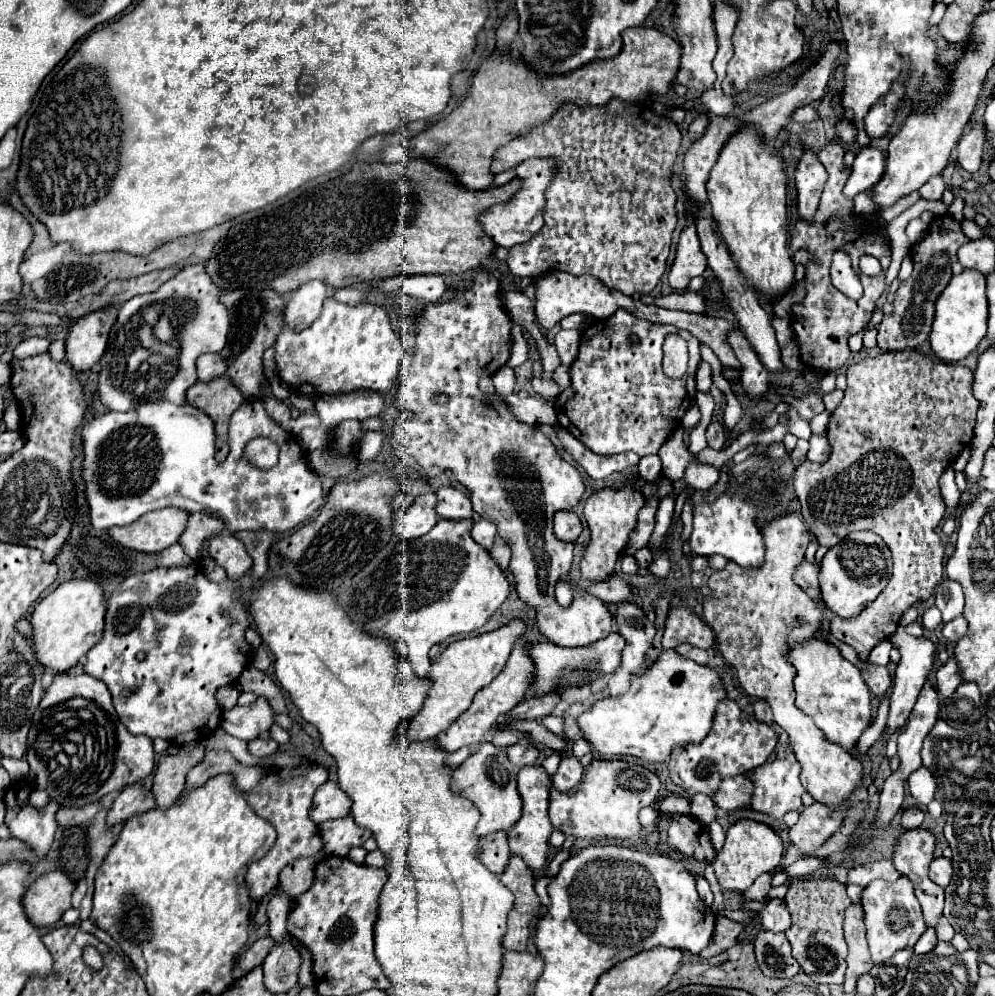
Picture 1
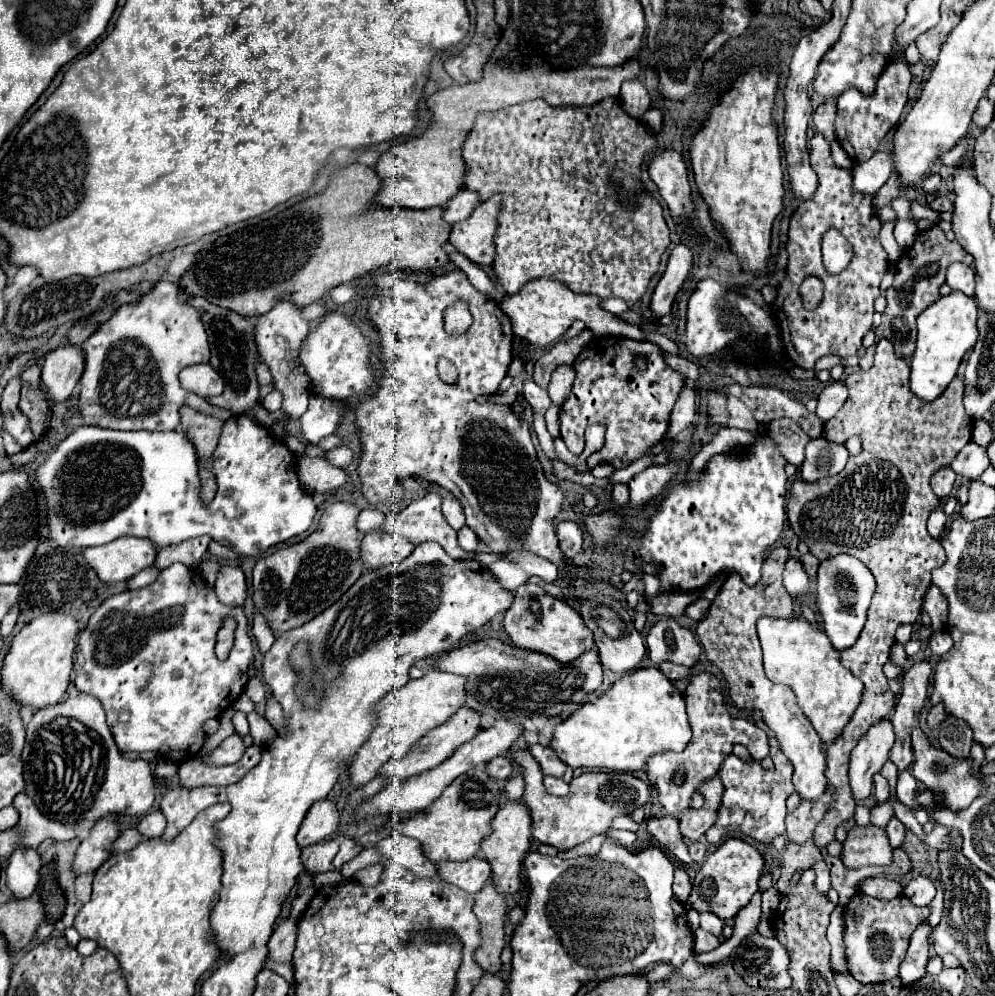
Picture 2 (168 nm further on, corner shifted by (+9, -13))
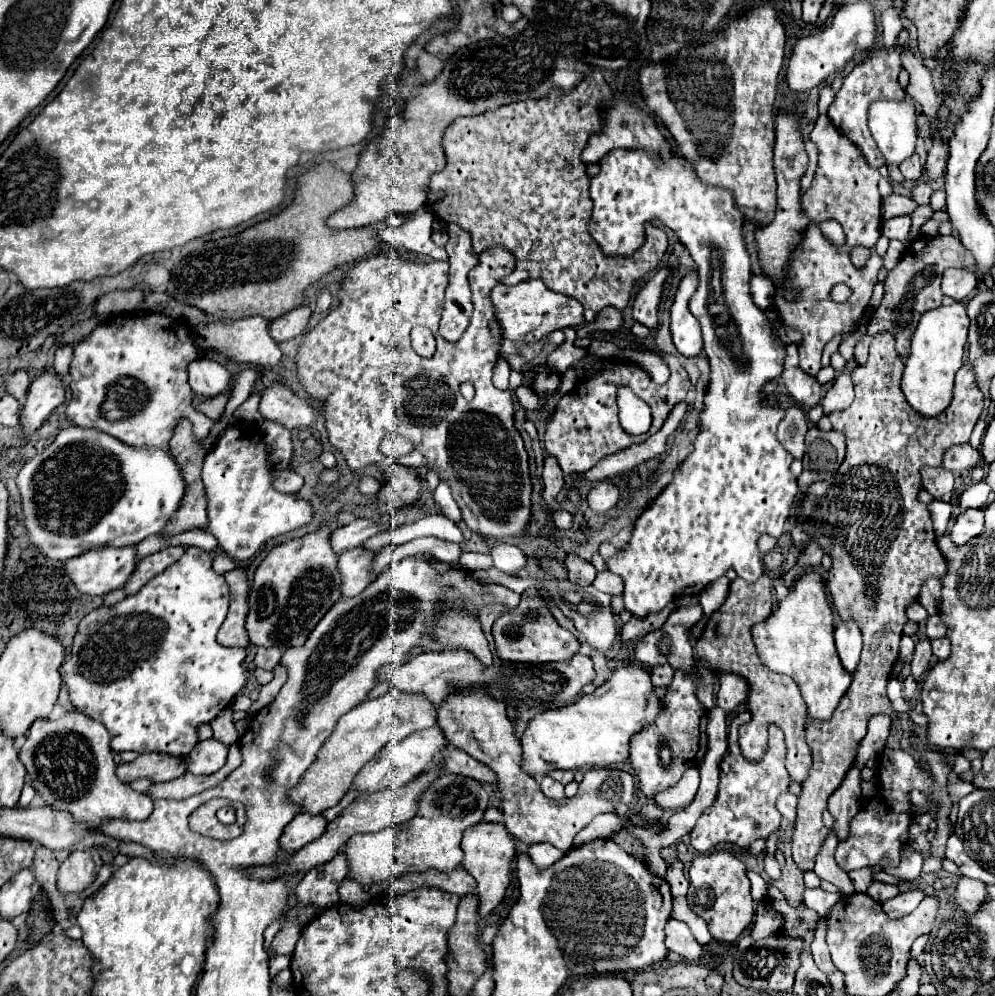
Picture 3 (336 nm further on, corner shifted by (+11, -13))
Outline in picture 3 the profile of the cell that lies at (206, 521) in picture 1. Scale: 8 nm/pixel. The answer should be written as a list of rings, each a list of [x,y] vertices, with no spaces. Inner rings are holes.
[[[171,546],[171,548],[167,548],[167,550],[161,550],[161,552],[155,552],[155,554],[151,554],[151,556],[143,558],[143,560],[137,564],[133,576],[125,582],[125,586],[123,586],[125,594],[135,594],[135,592],[137,592],[139,588],[143,588],[151,578],[155,578],[157,574],[161,574],[169,564],[177,562],[181,556],[183,556],[183,546]]]

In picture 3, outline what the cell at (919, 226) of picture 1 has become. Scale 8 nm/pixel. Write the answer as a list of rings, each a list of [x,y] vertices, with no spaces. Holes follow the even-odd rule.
[[[897,216],[897,218],[883,222],[883,236],[887,236],[889,240],[899,240],[901,244],[907,246],[911,242],[909,232],[911,232],[911,218],[909,216]]]

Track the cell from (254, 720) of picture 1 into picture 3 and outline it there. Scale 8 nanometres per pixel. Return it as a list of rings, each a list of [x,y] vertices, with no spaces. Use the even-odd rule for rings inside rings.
[[[215,738],[197,742],[197,748],[187,756],[187,772],[193,774],[213,774],[225,766],[229,748]]]

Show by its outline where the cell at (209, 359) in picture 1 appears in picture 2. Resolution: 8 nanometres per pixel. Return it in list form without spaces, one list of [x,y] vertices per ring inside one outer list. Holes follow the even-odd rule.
[[[193,364],[193,366],[185,366],[179,374],[181,386],[189,392],[195,392],[197,396],[203,398],[211,398],[211,396],[219,396],[225,388],[223,378],[213,370],[211,364]]]

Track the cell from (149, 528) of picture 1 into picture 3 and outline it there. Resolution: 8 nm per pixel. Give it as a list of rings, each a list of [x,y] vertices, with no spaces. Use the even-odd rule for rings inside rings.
[[[95,548],[65,562],[65,574],[89,596],[121,588],[137,566],[137,548]]]

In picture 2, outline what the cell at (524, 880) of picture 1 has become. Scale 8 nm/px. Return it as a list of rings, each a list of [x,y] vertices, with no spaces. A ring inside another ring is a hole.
[[[489,882],[475,896],[473,914],[479,920],[481,944],[475,950],[475,962],[487,974],[495,974],[501,970],[501,950],[505,942],[505,920],[507,920],[507,904],[505,896],[495,892],[495,886]]]

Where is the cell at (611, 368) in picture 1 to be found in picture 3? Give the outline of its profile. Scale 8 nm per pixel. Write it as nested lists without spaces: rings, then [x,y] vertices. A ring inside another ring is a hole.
[[[668,355],[668,364],[670,365],[670,377],[665,384],[655,384],[653,378],[639,364],[617,362],[617,360],[605,360],[605,368],[597,370],[597,374],[583,376],[577,382],[577,386],[573,388],[573,392],[563,396],[555,406],[553,418],[547,424],[545,440],[543,440],[547,454],[557,458],[565,474],[573,474],[573,472],[583,474],[589,468],[593,468],[603,456],[615,454],[631,444],[645,442],[651,434],[655,434],[663,426],[673,404],[685,400],[689,386],[691,386],[689,376],[677,357]],[[621,386],[629,386],[651,408],[653,424],[649,432],[641,436],[631,436],[621,428],[619,418],[617,418],[617,390]]]

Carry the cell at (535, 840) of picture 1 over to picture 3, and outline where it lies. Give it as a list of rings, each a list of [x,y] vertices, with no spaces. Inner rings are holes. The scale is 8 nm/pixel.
[[[479,822],[473,828],[467,828],[461,840],[461,848],[465,852],[463,868],[475,876],[477,880],[477,896],[481,900],[481,916],[487,916],[493,908],[497,908],[505,896],[505,890],[509,886],[509,868],[511,860],[515,856],[515,840],[509,836],[507,828],[503,824],[495,822]]]

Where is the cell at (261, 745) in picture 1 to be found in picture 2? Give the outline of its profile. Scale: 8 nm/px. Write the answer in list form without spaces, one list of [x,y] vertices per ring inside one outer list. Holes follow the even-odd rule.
[[[249,746],[245,754],[241,756],[239,762],[221,766],[221,768],[211,768],[199,760],[187,760],[181,764],[177,776],[179,776],[179,786],[183,788],[199,788],[199,786],[229,786],[241,780],[255,764],[261,760],[261,748],[259,746]]]

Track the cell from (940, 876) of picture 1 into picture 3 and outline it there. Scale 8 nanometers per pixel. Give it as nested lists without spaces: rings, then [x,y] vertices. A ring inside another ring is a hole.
[[[911,888],[911,890],[901,892],[901,894],[897,894],[895,898],[887,900],[887,902],[883,904],[883,910],[885,910],[885,914],[891,916],[891,918],[903,918],[903,916],[911,914],[911,912],[919,906],[919,902],[921,902],[923,898],[925,898],[925,892],[923,892],[923,890]]]

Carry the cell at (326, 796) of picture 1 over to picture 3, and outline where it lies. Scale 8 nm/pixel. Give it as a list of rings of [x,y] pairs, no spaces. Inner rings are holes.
[[[299,812],[291,824],[285,828],[285,834],[281,836],[281,848],[287,852],[297,852],[305,844],[317,840],[327,828],[327,820],[321,814],[309,814],[309,812]]]

